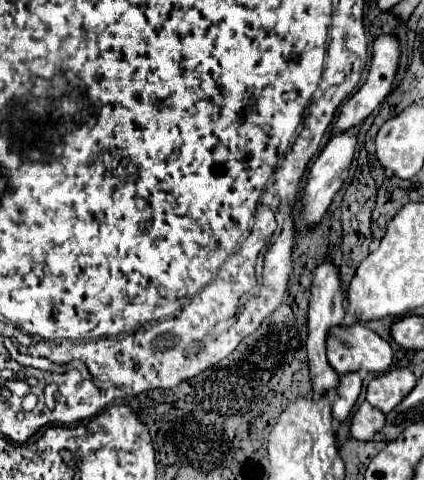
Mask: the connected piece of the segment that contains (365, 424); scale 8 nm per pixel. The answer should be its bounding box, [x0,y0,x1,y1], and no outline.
[350,401,386,441]

